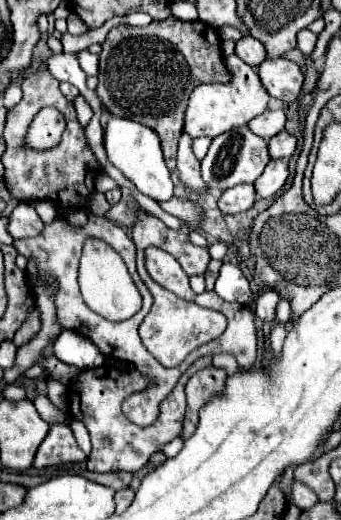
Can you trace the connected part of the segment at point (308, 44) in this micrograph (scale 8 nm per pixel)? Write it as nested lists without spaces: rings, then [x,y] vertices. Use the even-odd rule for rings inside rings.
[[[303,29],[299,35],[297,35],[297,47],[303,51],[303,55],[311,55],[313,49],[315,49],[315,41],[317,41],[317,35],[313,35],[309,29]]]

